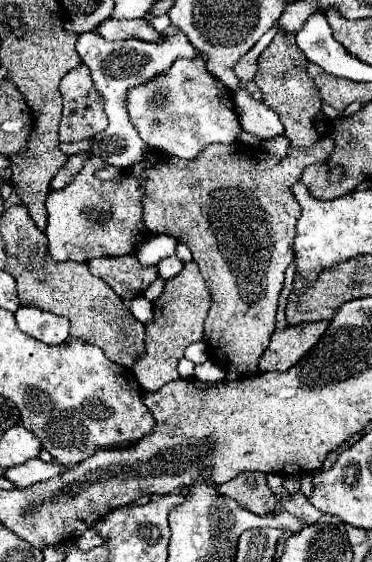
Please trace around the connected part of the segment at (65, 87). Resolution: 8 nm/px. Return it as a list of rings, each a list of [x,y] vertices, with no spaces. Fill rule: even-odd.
[[[79,65],[79,67],[71,69],[61,79],[59,91],[63,97],[63,117],[59,123],[59,141],[61,143],[75,143],[75,141],[83,141],[83,139],[93,139],[97,133],[105,131],[109,121],[103,111],[103,99],[93,85],[91,71],[87,65]]]

